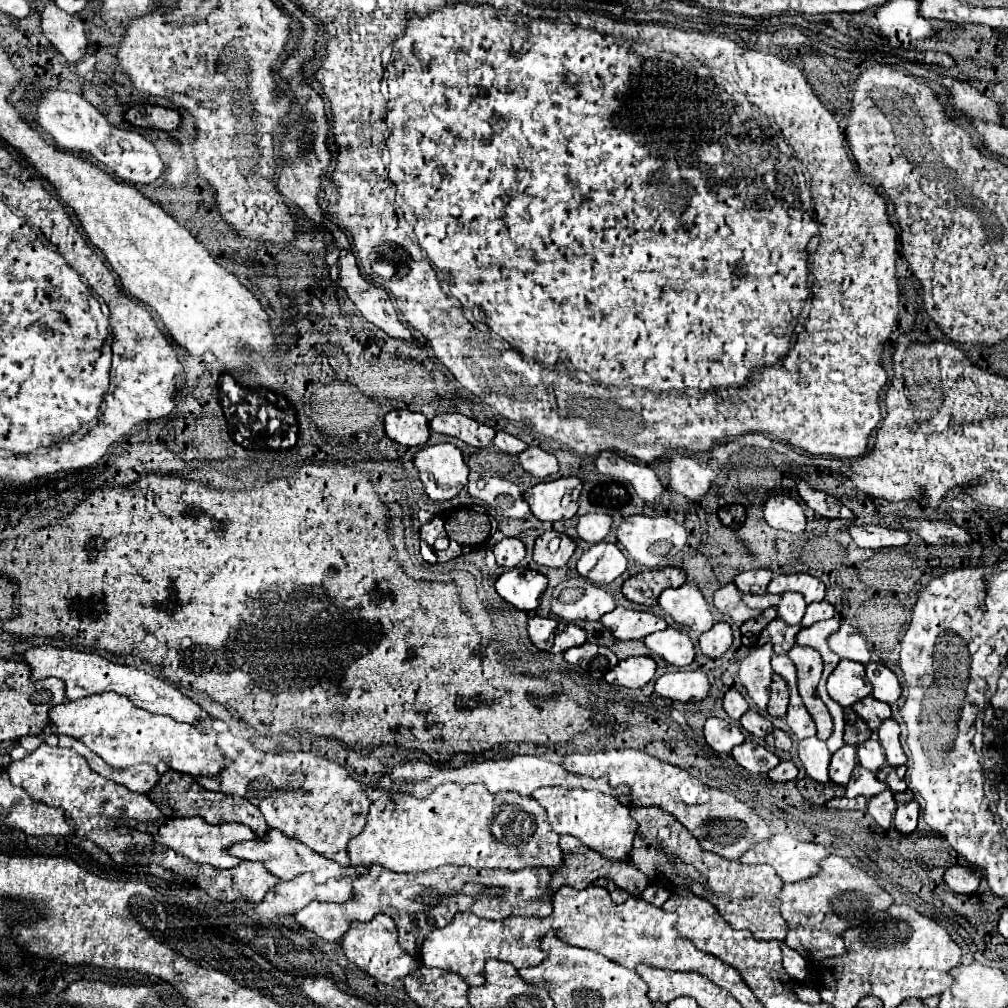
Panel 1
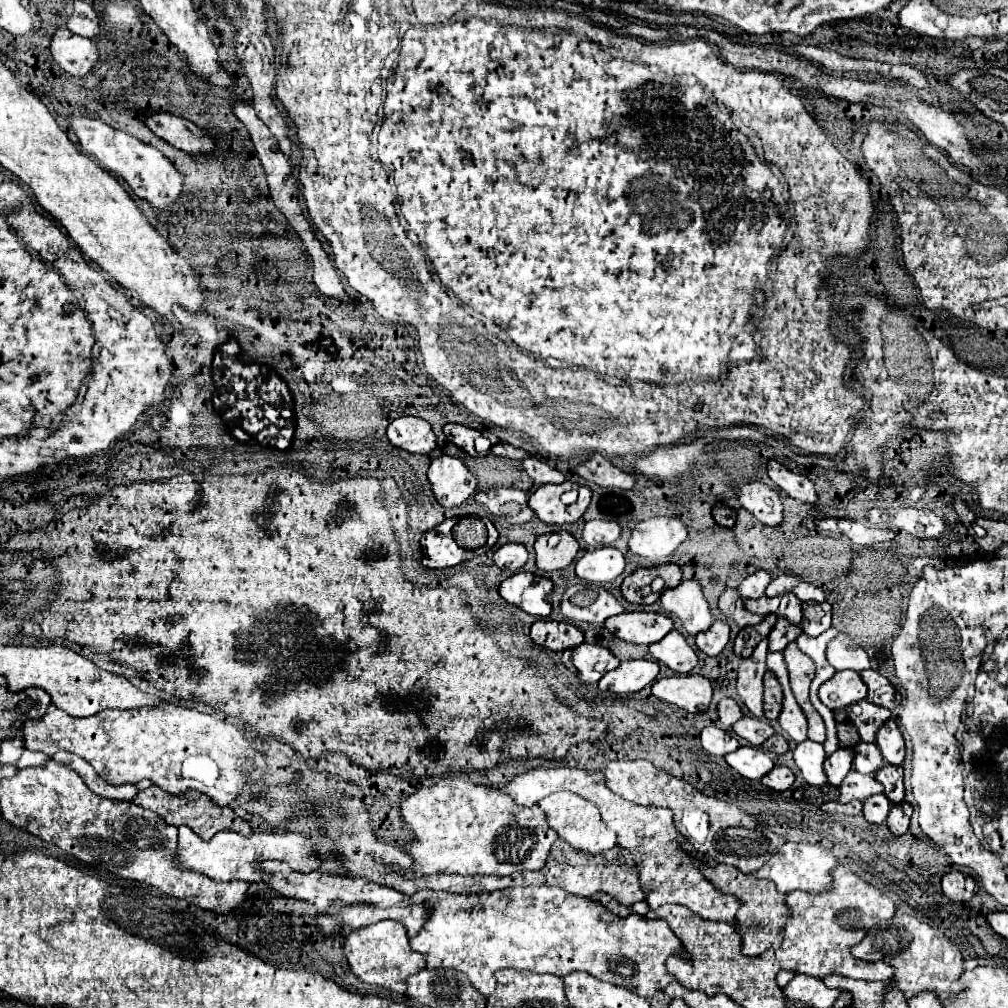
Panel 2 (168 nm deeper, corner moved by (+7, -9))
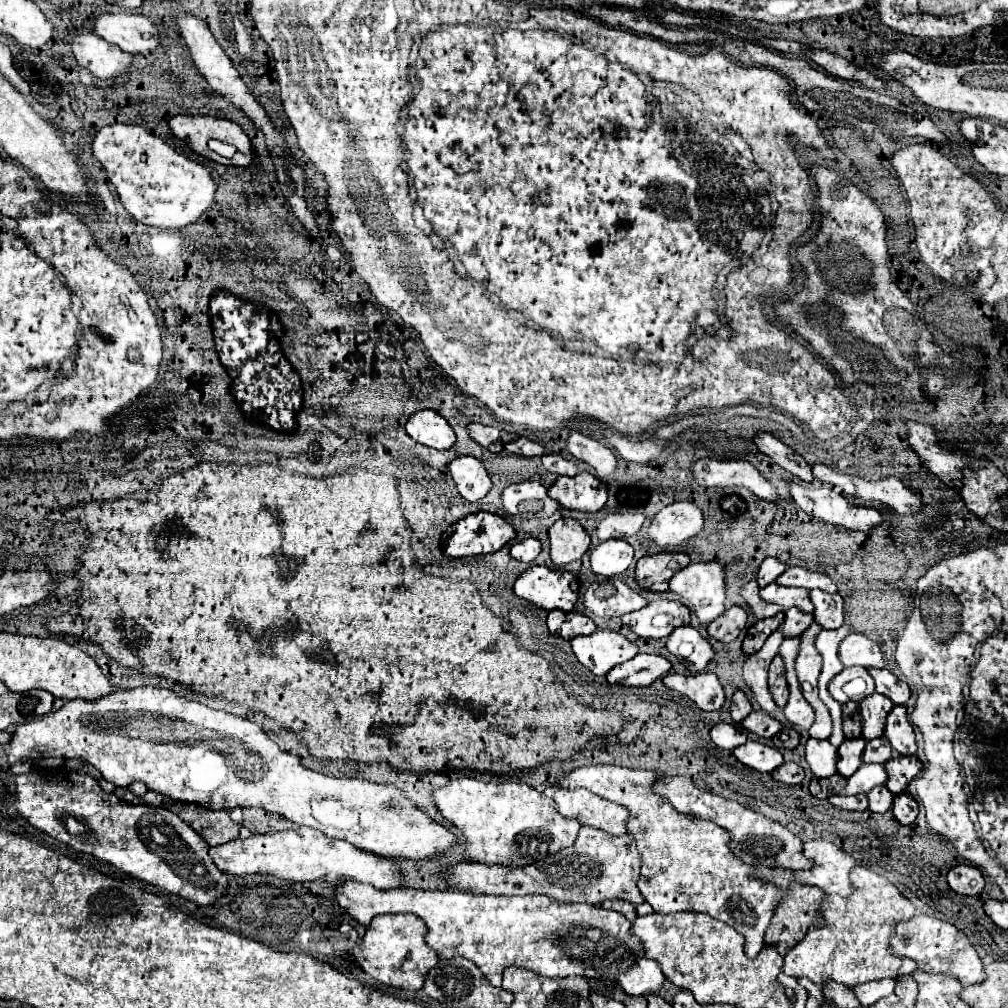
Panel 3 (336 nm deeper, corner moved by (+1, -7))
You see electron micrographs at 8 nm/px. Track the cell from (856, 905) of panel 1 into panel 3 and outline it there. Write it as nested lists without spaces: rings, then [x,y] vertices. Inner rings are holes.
[[[859,865],[853,869],[851,881],[855,885],[851,897],[825,897],[821,907],[827,921],[825,927],[809,929],[807,937],[785,955],[783,973],[791,977],[809,977],[819,987],[829,979],[855,987],[883,977],[897,979],[901,975],[911,975],[917,969],[915,961],[895,957],[889,947],[895,925],[911,919],[915,915],[915,905],[891,881],[867,867]]]

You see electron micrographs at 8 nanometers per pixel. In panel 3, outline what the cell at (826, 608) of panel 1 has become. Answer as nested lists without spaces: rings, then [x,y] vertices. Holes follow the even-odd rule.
[[[811,591],[811,601],[815,603],[815,621],[823,629],[839,629],[843,625],[843,597],[839,593]]]

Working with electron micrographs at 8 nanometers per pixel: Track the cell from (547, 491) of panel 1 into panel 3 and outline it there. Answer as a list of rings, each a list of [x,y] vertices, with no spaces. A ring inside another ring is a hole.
[[[587,471],[575,477],[563,475],[549,487],[549,497],[565,509],[599,511],[607,501],[607,483]]]

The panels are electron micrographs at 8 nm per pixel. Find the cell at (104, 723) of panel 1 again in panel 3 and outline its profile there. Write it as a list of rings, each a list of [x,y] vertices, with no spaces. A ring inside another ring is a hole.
[[[161,687],[115,691],[95,701],[73,699],[59,711],[51,711],[35,721],[17,725],[11,733],[11,741],[7,743],[7,755],[27,761],[45,759],[47,755],[59,759],[81,757],[95,765],[105,781],[117,787],[129,787],[131,783],[141,781],[149,791],[155,791],[171,801],[197,803],[201,807],[205,805],[205,809],[231,811],[233,807],[257,807],[281,813],[295,825],[319,829],[331,839],[343,839],[363,851],[385,857],[403,857],[413,861],[435,859],[447,855],[447,851],[455,845],[455,835],[441,823],[433,821],[411,799],[403,797],[395,785],[365,779],[327,777],[305,769],[297,757],[281,751],[259,725],[225,711],[209,709],[203,703],[189,701]]]

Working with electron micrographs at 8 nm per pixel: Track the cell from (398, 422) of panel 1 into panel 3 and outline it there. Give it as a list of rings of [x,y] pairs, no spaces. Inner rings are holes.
[[[423,409],[413,413],[405,429],[409,437],[433,449],[451,449],[455,443],[455,433],[451,425],[447,423],[445,417],[441,417],[433,409]]]

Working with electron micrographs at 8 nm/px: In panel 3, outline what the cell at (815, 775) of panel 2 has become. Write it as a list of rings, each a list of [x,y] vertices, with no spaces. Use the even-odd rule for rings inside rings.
[[[809,739],[805,745],[805,759],[815,777],[831,777],[837,773],[837,747],[833,747],[829,741]]]

